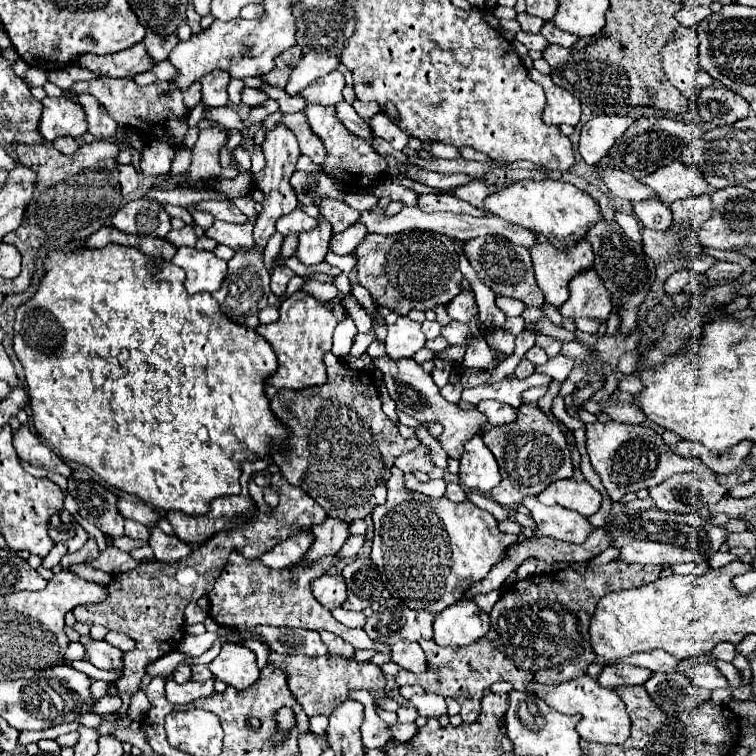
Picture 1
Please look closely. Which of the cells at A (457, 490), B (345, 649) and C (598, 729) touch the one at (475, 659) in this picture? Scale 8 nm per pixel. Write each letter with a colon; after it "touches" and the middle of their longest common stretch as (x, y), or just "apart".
A: apart
B: apart
C: touches (553, 684)

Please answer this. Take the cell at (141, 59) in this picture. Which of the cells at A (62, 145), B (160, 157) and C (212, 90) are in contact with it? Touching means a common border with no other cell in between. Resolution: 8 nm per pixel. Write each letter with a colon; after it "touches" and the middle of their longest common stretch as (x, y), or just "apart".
A: apart
B: apart
C: apart

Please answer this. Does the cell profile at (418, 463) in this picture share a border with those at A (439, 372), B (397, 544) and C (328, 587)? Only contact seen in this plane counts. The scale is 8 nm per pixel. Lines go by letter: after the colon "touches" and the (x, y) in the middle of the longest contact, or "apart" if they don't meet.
A: apart
B: touches (399, 469)
C: apart

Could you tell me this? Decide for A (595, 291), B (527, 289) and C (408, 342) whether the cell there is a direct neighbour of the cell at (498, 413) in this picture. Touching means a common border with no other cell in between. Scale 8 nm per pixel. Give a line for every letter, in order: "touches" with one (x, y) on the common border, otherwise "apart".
A: apart
B: apart
C: apart

